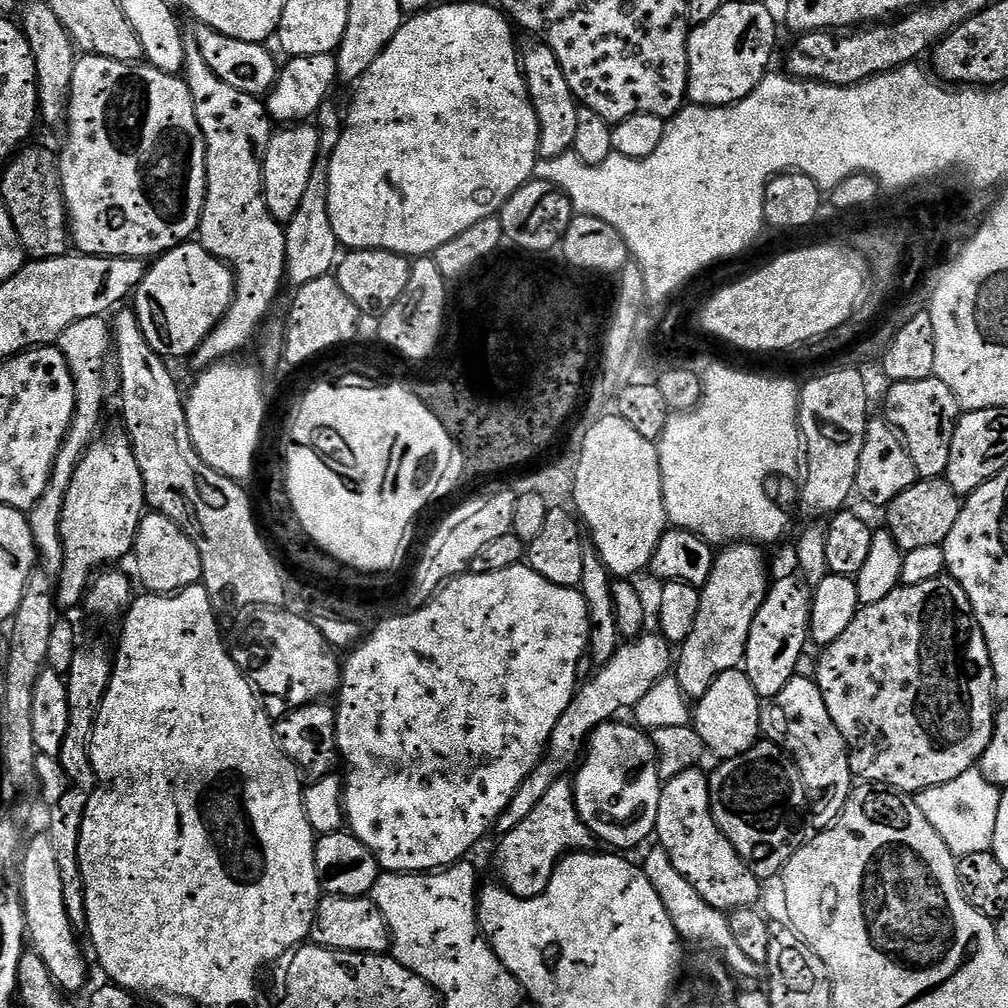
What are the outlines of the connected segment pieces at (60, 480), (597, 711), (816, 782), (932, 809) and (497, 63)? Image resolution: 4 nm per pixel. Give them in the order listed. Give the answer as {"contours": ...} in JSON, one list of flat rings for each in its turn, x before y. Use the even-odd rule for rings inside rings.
{"contours":[[[99,316,82,318,78,322,66,326,66,330,59,338,58,347,72,370,76,386,76,413,72,419,68,436,64,439,62,450,56,459,56,466,52,471,52,482,46,486,46,494,42,494,42,498,38,498,36,505,27,513,28,525,36,543,42,571,53,578,59,577,62,570,60,519,66,490,70,486,76,467,84,457,84,452,90,447,92,441,97,439,98,433,101,431,100,415,104,412,104,399,108,396,108,384,104,381,104,367,108,364,107,356,110,356,112,352,107,319]],[[641,634,627,642,621,643,616,652,610,658,610,662,599,665,593,675,587,677,577,687,570,706,562,710,562,718,558,718,558,726,554,726,554,734,550,734,548,747,544,749,544,756,534,766,534,770,518,786,514,798,510,798,510,804,506,810,502,810,498,821,498,828,501,833,514,830,514,826,520,825,542,797,546,790,554,786,554,782,565,779,577,767,582,753,585,751,588,737,600,724,606,724,617,719,616,716,623,708,635,709,638,702,663,676,669,675,674,664,674,648,663,636,659,634],[573,767,573,768,572,768],[572,768,572,769,571,769]],[[797,674,792,677,786,686,782,686,782,694,778,694,772,700,767,701,760,709,760,730,763,739,770,740,783,748,789,756,795,760,798,770,804,779,804,787,809,793,828,792,828,805,820,804,816,808,816,817,811,817,810,824,813,829,820,830,825,827,829,818,835,817,840,809,846,806,848,795,854,787,854,777,850,770,850,758,848,757,848,743,846,738,834,726,834,718,830,718,830,710,826,710,826,702,822,702,822,690,816,685,811,675]],[[974,767,966,774,958,774,954,782,915,793,914,799,918,810,926,814,926,822,938,830,942,842,946,842,952,855,959,858,966,854,982,854,991,849,994,826,998,822,1000,794,1001,789,990,783,979,767]],[[456,4,453,8,440,8,437,12,429,11,427,14,421,15,413,22,405,23,401,28,398,38,394,38,394,42,390,42,390,50,386,50,386,54,382,54,382,58,378,58,378,62,374,62,374,66,370,71,365,72,359,81,360,89,356,92,356,101,352,104,352,109,348,112,348,117,344,120,344,129,340,132,340,141,336,144,336,149,326,160,326,170,328,173,326,179,328,182,328,209,330,210,330,226,334,226,334,234,336,235,336,243,345,253,349,252,381,252,382,254,390,254,401,258,415,258,418,256,427,256,435,253,442,242,446,242,454,234,458,234,458,230,462,230,472,220,477,220,480,216,485,215,489,211,488,208,497,202,509,196,524,180,529,179,533,175,536,162,538,159,538,130,536,129,536,119,528,105,528,92,524,89,524,79,520,76,520,66,516,63,516,42,514,39,514,31,508,25,508,20,496,8,491,8,488,4]]]}

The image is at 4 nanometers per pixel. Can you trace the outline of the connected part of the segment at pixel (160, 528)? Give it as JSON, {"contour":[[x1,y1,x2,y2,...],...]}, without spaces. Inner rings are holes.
{"contour":[[149,511,140,519,134,549,135,560,135,579,138,584,140,579,144,587,141,589,148,594,166,596,201,583,204,579,199,543,195,539,192,541,170,517,160,512]]}

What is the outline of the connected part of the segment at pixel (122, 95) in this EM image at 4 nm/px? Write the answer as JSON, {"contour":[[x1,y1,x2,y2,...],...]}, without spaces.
{"contour":[[81,55,74,66,74,78,68,95,68,114,66,129,68,137,64,140,64,149,58,152,60,185,64,195,64,205,68,211,68,230,77,253,86,256,109,256,111,260,144,260,151,262,162,254,174,250,179,244,185,244,200,231,200,220,204,216,204,203,208,193,208,139,206,130,200,121,196,109,196,95,192,84,183,71,172,66,154,64,147,58,114,58,113,56]]}

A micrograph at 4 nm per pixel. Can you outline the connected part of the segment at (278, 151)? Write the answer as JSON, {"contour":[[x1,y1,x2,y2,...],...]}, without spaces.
{"contour":[[280,118,272,130,272,148,268,151,268,163,264,169,264,193,268,208,281,222,287,222,298,214,306,199,306,190,318,179,318,168,322,166,322,136,320,128,312,118]]}

